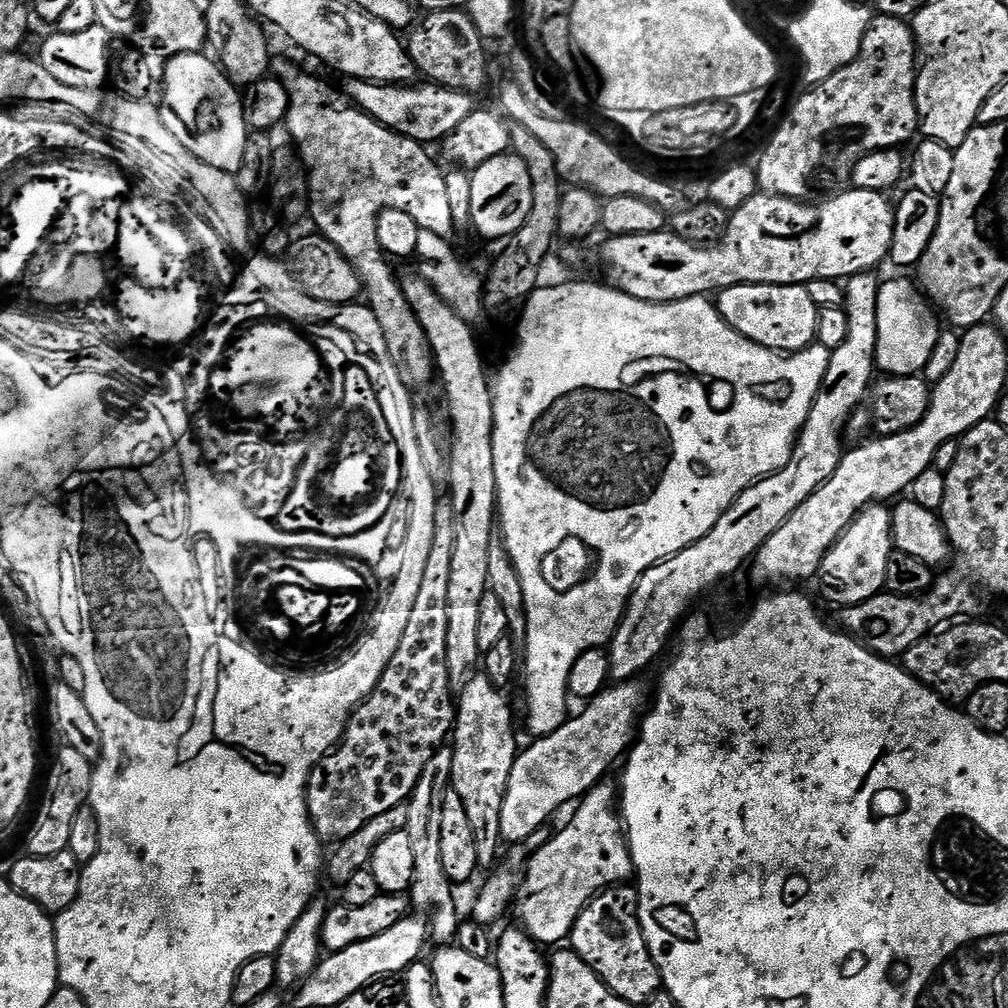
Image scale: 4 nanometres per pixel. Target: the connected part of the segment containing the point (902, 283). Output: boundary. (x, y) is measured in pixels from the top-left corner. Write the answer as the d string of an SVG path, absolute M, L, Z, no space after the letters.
M884 280L878 294L878 346L876 347L876 366L881 373L889 376L915 376L923 373L926 362L930 362L930 350L938 342L942 325L936 321L933 305L926 299L923 291L908 280Z

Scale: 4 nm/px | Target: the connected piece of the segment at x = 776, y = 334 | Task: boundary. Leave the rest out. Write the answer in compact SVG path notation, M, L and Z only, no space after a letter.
M739 284L721 288L714 303L726 323L738 330L738 334L750 338L750 342L758 342L785 354L801 352L816 343L820 309L814 298L810 298L805 285Z

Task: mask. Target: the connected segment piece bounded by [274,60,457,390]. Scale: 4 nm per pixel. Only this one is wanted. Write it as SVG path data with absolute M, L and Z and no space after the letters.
M280 60L277 64L275 61L274 72L288 92L286 129L288 128L289 134L296 139L296 144L300 147L299 159L308 173L310 217L312 216L313 222L316 223L315 231L333 243L360 276L366 298L368 294L367 307L371 308L374 318L378 318L390 358L409 389L416 390L423 384L430 383L432 378L434 380L437 369L426 338L426 330L422 328L422 322L418 322L410 302L406 302L403 292L400 291L400 280L392 273L385 253L380 251L378 218L388 208L406 210L425 233L451 237L450 234L455 233L457 228L446 194L445 169L439 168L428 157L429 149L425 145L382 126L372 116L353 106L347 95L339 91L336 93L326 81L303 72L298 65L291 64L288 60Z

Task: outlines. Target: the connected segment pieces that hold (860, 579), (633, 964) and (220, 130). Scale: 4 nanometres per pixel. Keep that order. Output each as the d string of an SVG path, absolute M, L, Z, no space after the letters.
M873 502L846 526L846 530L830 546L818 573L820 592L832 604L861 604L885 591L886 565L894 551L892 542L892 508Z
M632 886L605 888L592 898L578 922L574 922L570 948L598 973L600 981L614 995L634 1006L644 1006L661 991L662 981L640 925L640 893L635 887L628 887Z
M191 52L176 56L163 65L163 107L171 117L168 129L197 160L223 172L235 174L240 171L242 158L246 154L250 120L246 115L245 101L244 104L240 101L241 89L229 80L227 72L215 59L207 60L206 57L199 52Z

